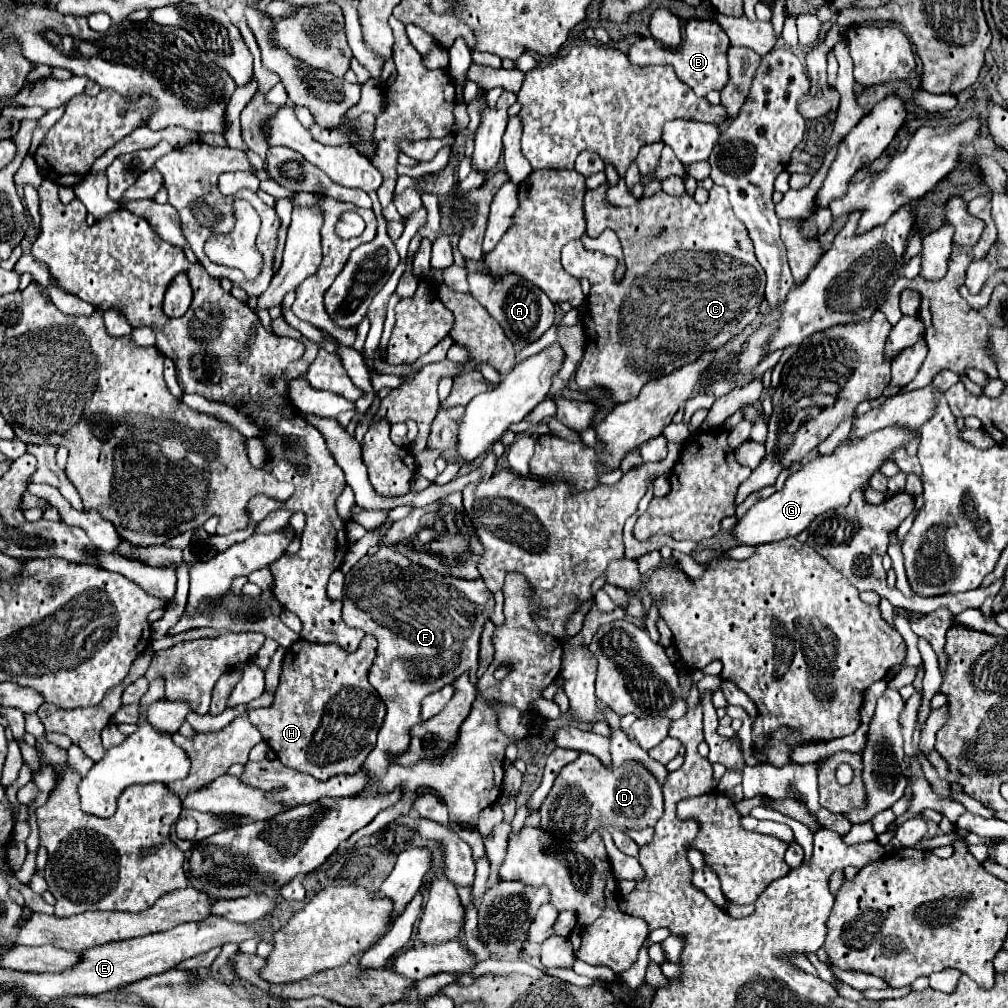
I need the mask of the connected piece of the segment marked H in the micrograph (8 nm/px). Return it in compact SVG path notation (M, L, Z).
M365 635L359 647L351 653L337 645L309 643L303 639L299 639L297 643L293 643L293 647L287 649L273 705L249 713L249 721L261 731L263 741L275 751L281 763L291 769L309 773L311 777L321 781L329 779L331 775L353 773L363 765L369 751L375 747L377 731L381 729L385 719L385 703L367 681L375 651L377 639L373 639L373 635Z

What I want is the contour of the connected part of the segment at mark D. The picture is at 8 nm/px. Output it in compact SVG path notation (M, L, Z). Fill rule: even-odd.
M583 753L575 763L569 763L561 769L561 773L555 779L553 789L549 791L547 799L543 801L541 809L541 827L551 831L553 835L569 841L581 841L585 839L591 831L601 829L601 827L623 827L623 829L645 829L645 827L655 827L655 823L663 815L663 795L657 779L637 761L625 761L621 767L605 767L595 755Z

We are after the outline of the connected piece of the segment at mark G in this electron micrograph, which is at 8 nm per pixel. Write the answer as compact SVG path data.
M887 427L867 435L865 439L839 443L839 447L833 453L811 459L799 471L795 469L781 491L775 491L769 499L761 499L755 505L751 505L749 511L729 531L731 537L739 545L749 547L775 543L787 537L797 537L817 515L847 505L851 493L855 489L865 489L871 475L879 469L881 463L887 461L887 455L897 447L905 447L905 443L913 439L913 435L915 431L909 429Z

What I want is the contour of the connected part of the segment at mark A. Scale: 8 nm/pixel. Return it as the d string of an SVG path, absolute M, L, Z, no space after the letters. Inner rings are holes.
M475 271L469 273L469 287L471 295L503 327L505 335L513 343L539 339L555 321L555 305L549 301L549 297L539 287L533 287L533 283L527 283L527 279L521 279L519 275L505 275L505 279L493 279L493 275L489 273Z

